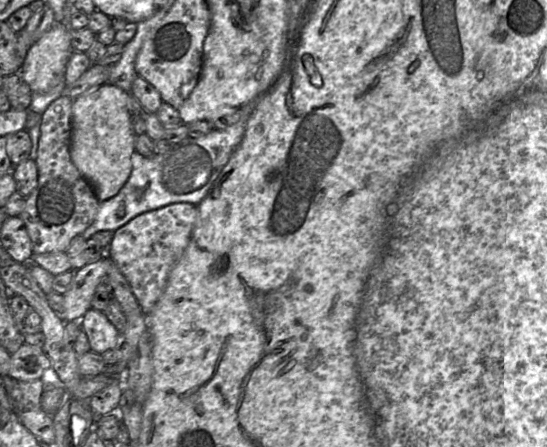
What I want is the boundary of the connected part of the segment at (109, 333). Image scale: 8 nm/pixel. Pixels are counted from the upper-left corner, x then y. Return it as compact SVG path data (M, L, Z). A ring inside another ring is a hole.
M89 309L81 318L80 326L88 337L91 351L102 355L119 347L121 335L102 311Z

